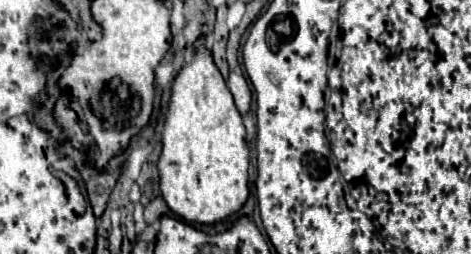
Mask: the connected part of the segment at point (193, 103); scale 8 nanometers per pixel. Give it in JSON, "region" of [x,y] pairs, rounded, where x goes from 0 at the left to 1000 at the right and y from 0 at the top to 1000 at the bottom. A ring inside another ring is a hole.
{"region":[[[435,150],[414,165],[414,236],[406,260],[389,268],[367,323],[367,370],[359,402],[359,441],[346,512],[346,598],[338,622],[338,685],[342,685],[342,764],[363,835],[406,882],[448,890],[507,835],[529,780],[529,575],[524,520],[512,472],[507,433],[499,425],[495,378],[452,252],[448,205],[435,173]]]}

